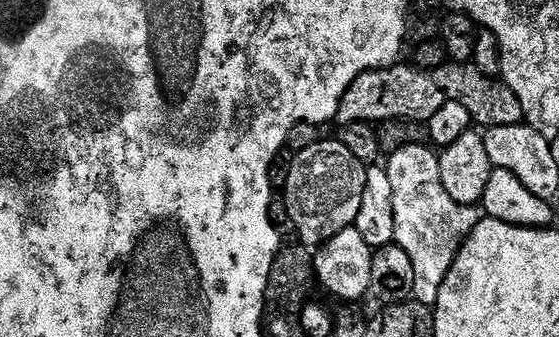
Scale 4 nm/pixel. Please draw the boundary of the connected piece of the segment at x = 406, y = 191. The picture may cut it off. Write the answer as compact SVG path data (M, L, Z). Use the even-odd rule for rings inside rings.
M426 144L406 145L386 158L389 187L393 187L394 244L409 255L416 273L414 300L435 306L437 295L445 283L445 275L453 267L463 241L477 227L481 213L476 206L462 205L449 196L441 183L439 153Z

